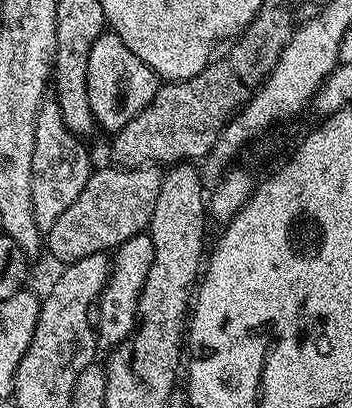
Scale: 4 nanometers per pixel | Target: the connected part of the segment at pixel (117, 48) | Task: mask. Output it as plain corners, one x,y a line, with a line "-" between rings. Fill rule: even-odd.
106,29
92,45
92,53
88,53
88,105
94,114
95,124
102,127
107,133
113,133
124,129
136,113
140,113
152,101
154,94
158,92
160,80
128,45
124,45
115,31

